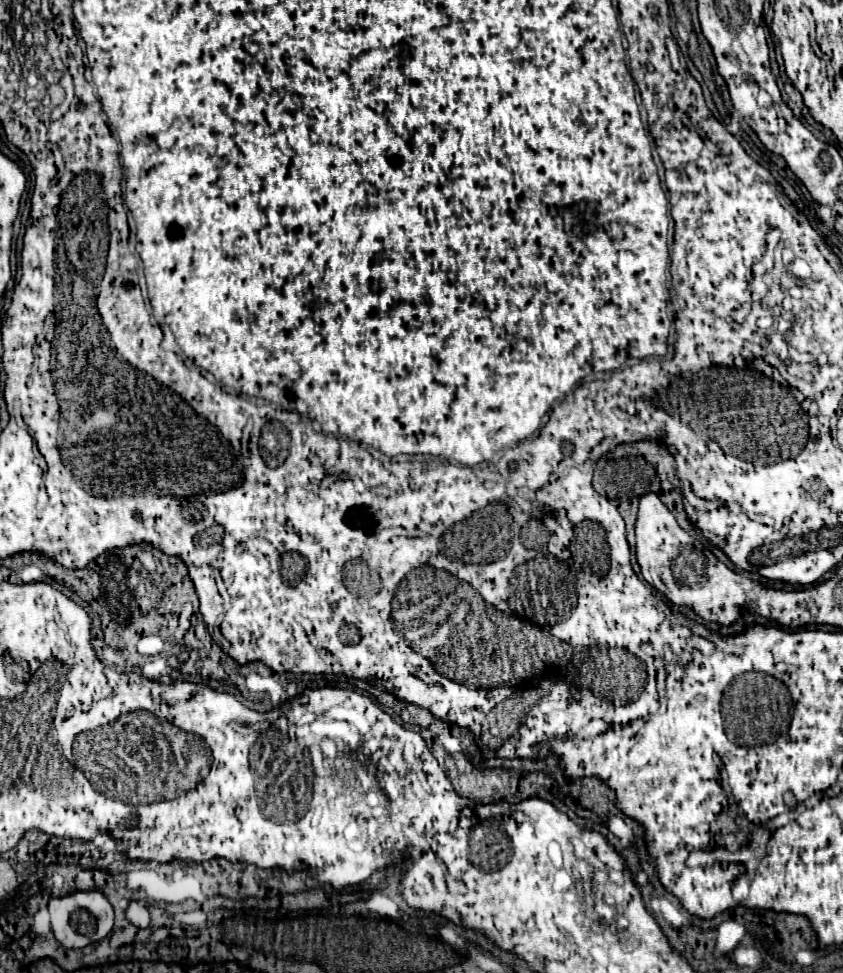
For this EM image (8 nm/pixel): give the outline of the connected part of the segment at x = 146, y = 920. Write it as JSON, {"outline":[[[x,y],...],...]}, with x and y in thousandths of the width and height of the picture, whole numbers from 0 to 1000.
{"outline":[[[155,927],[149,937],[151,943],[161,954],[176,954],[178,952],[178,938],[176,933],[166,927]]]}

